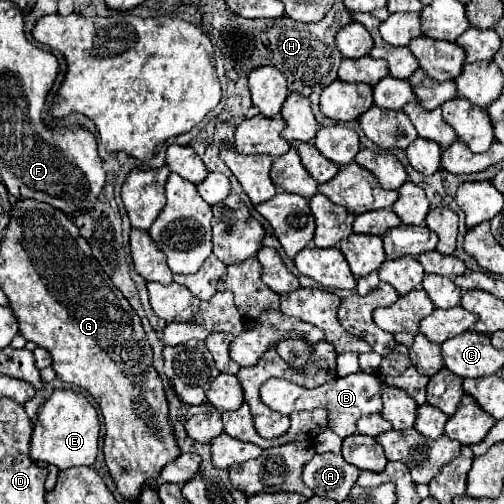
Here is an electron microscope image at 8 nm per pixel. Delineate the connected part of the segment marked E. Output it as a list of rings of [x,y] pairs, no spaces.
[[[54,390],[38,412],[38,422],[34,424],[30,442],[30,458],[34,462],[54,464],[60,470],[80,464],[92,466],[98,456],[98,434],[100,420],[96,408],[84,394],[76,394],[74,390]]]

